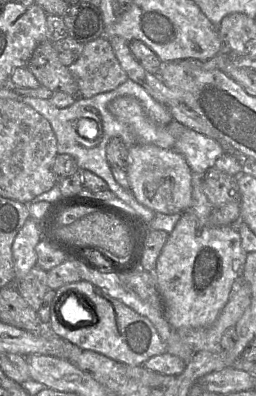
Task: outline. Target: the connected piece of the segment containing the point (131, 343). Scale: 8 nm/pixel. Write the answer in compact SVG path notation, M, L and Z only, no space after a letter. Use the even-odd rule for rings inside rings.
M84 280L68 283L56 291L54 305L62 295L75 294L78 298L85 298L87 305L93 307L95 323L78 330L70 330L62 323L50 317L49 328L58 337L65 339L83 350L94 351L114 361L128 366L142 366L149 358L166 353L166 345L161 340L153 324L144 316L121 301L110 297L100 288Z

